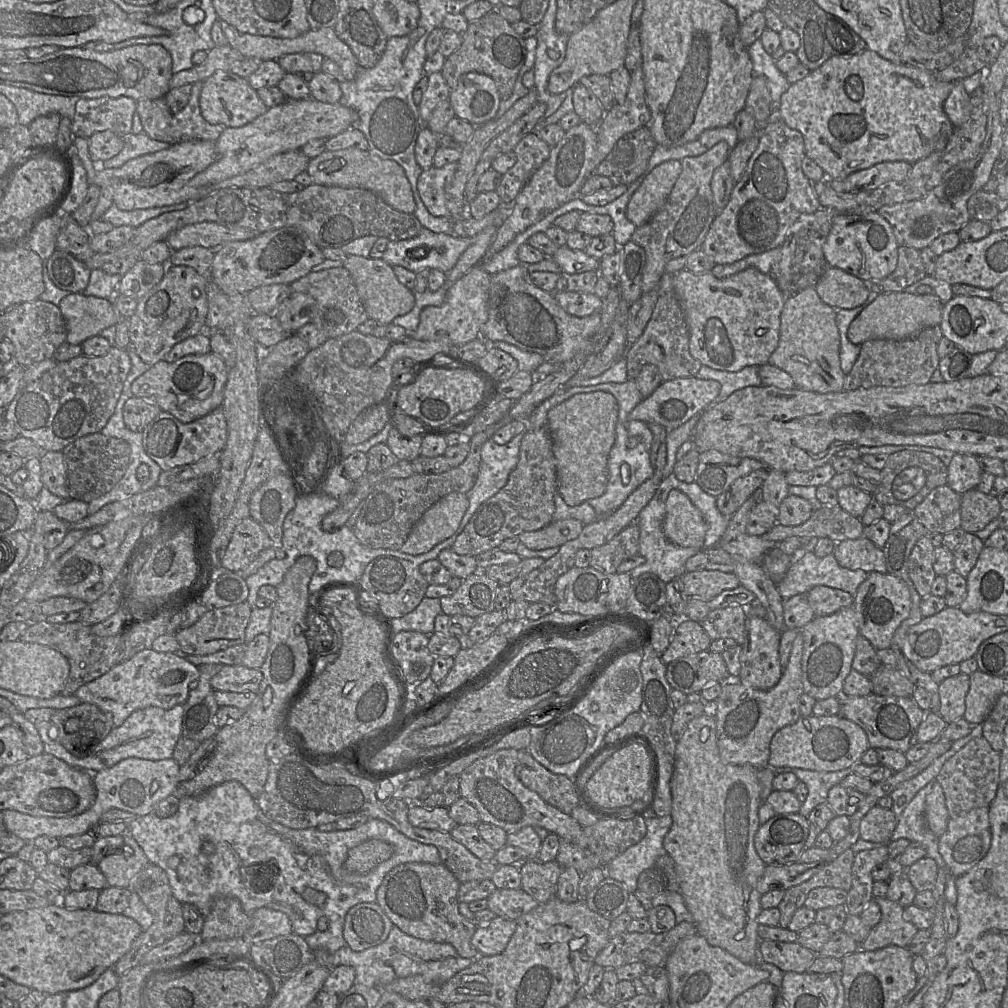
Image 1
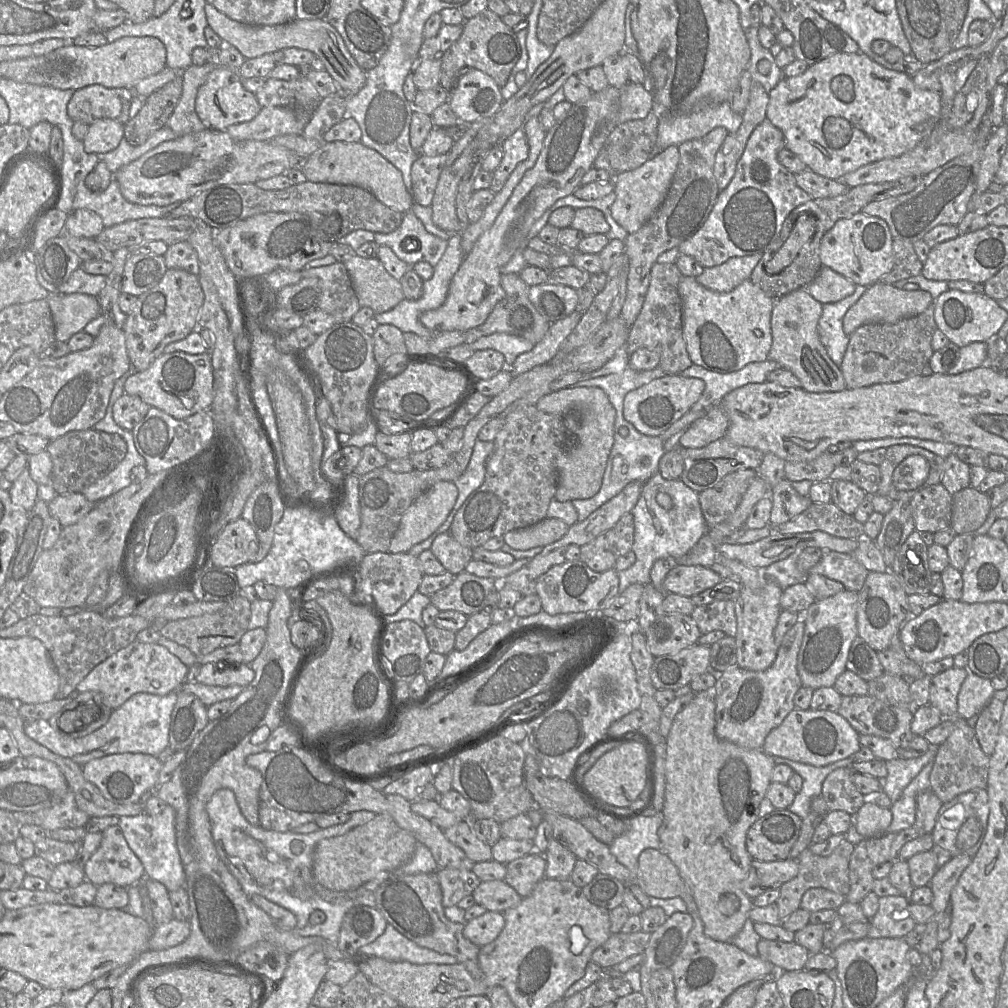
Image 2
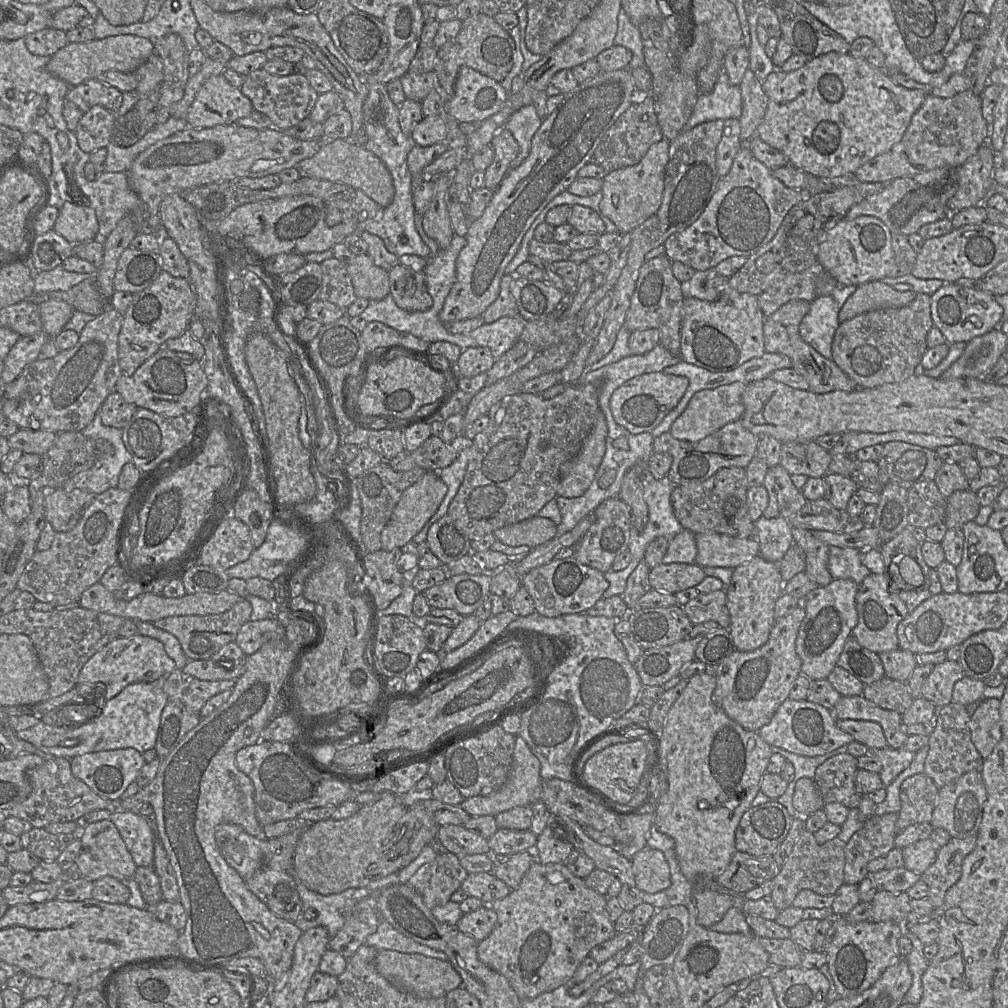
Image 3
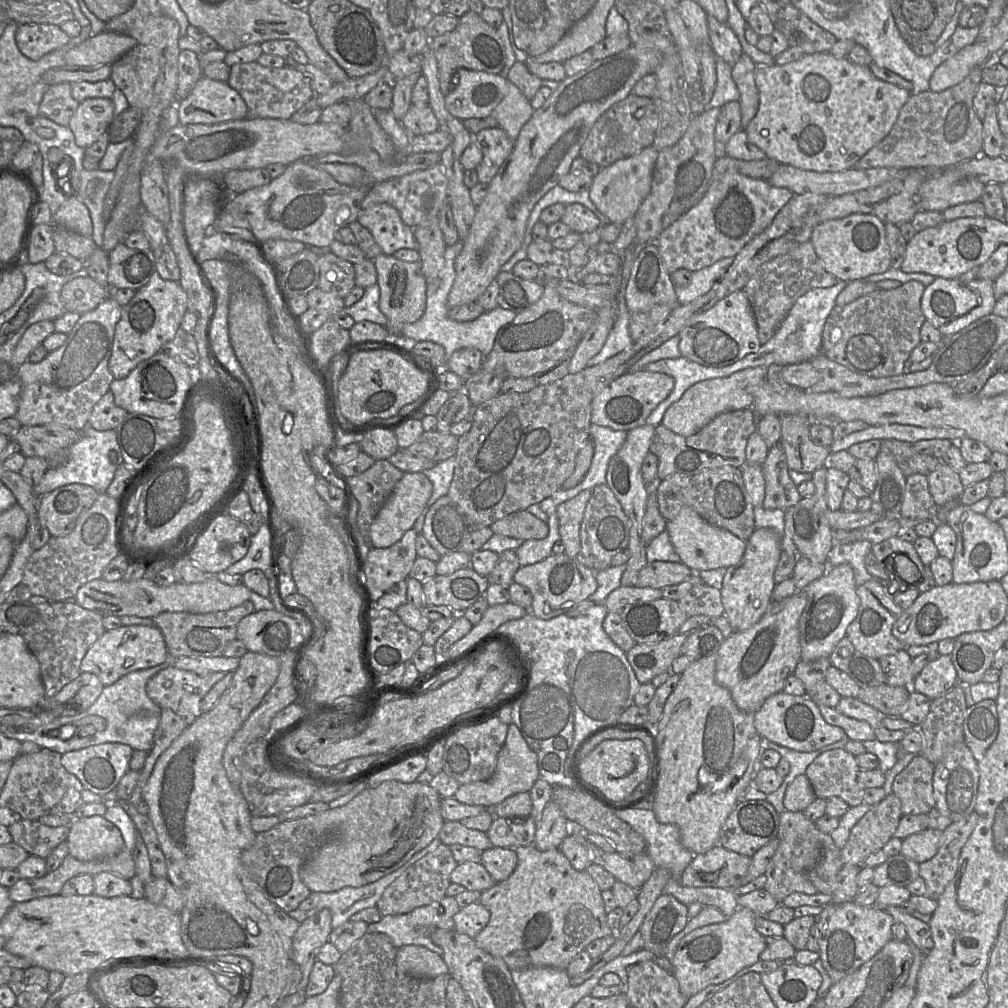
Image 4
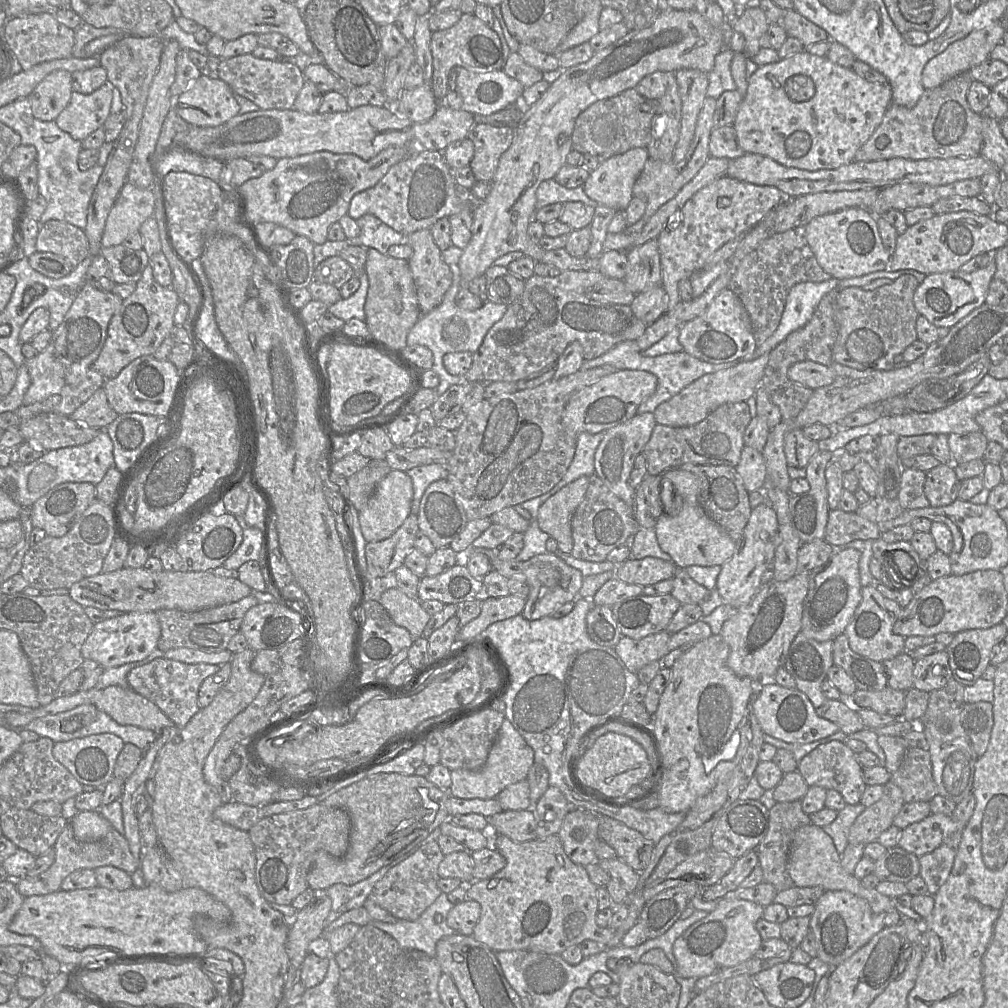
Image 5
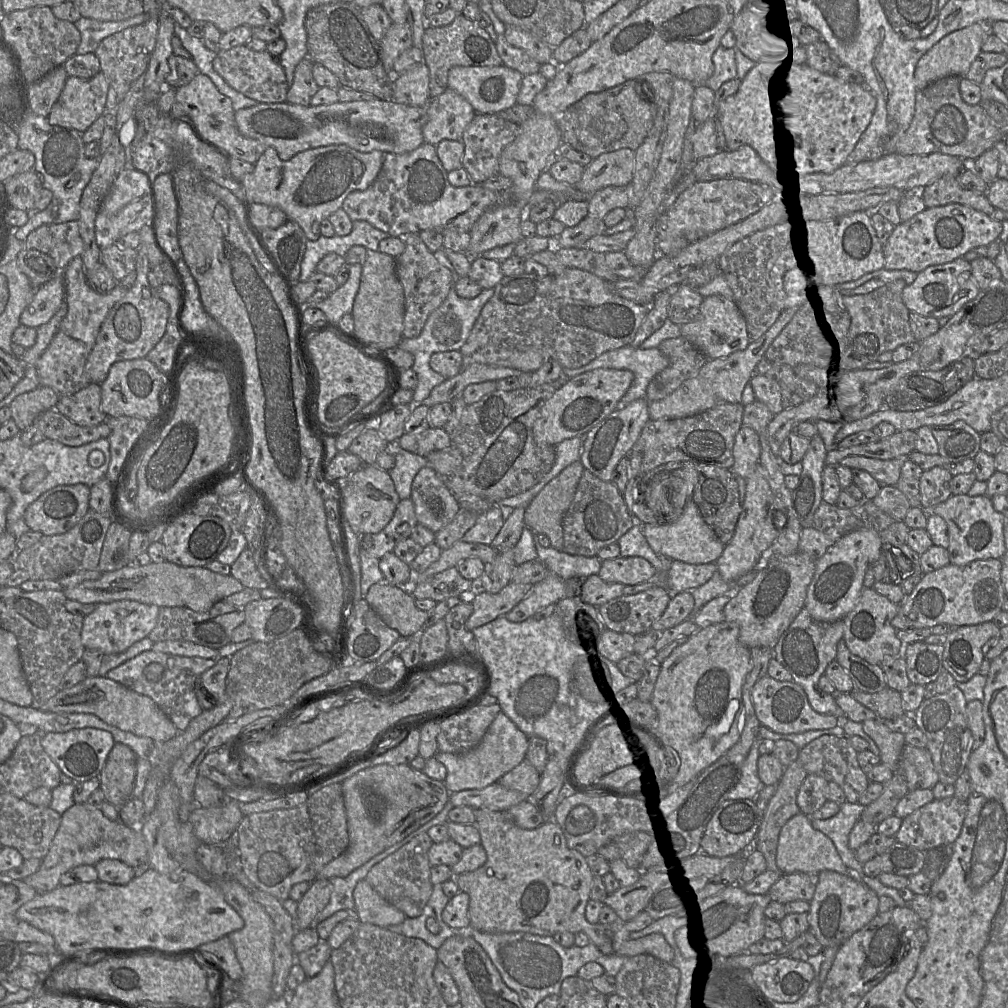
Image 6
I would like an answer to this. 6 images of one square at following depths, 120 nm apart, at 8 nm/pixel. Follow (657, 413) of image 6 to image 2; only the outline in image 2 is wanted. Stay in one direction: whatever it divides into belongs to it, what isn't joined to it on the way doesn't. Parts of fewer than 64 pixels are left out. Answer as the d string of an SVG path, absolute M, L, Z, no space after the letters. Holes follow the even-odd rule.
M719 404L714 405L681 435L680 446L702 448L724 437L728 427L729 419L726 413Z

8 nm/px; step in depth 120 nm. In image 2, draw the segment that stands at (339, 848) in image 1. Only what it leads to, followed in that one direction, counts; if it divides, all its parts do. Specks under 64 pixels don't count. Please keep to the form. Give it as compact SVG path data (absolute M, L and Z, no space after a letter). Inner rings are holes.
M228 788L217 790L209 799L206 805L206 810L211 823L212 837L220 859L226 865L230 873L237 879L243 891L248 897L260 895L267 900L278 904L287 910L291 911L297 918L297 929L301 936L317 936L322 937L334 946L338 947L340 929L345 915L354 907L369 906L376 907L376 890L391 876L415 875L435 873L438 870L438 865L428 847L417 841L415 852L412 858L401 867L393 871L385 871L379 873L373 880L365 883L361 887L353 891L333 891L320 885L314 878L313 854L317 844L325 838L340 836L348 831L368 823L375 818L376 814L371 811L360 810L350 814L347 822L339 825L334 825L328 828L321 828L318 831L299 834L293 832L276 832L266 830L261 826L250 824L241 813L241 810L236 801L235 794ZM167 805L158 815L148 815L144 812L137 816L121 816L118 825L134 854L141 861L145 878L162 883L168 890L184 888L185 873L175 835L175 811ZM320 910L326 914L326 921L319 925L309 925L310 915Z

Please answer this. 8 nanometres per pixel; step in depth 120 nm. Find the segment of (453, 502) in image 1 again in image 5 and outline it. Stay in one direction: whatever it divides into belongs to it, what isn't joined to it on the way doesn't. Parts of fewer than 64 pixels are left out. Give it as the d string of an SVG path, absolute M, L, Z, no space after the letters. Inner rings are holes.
M391 470L378 483L364 508L358 512L360 528L366 542L387 539L403 524L411 513L413 494L412 479L400 470Z

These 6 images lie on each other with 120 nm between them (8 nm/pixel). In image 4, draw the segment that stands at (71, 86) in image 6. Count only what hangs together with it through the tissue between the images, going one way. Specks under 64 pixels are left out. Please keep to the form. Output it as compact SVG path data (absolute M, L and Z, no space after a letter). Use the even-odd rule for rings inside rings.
M89 98L80 102L68 125L73 132L77 146L87 148L105 135L114 118L113 111L113 101L109 98Z

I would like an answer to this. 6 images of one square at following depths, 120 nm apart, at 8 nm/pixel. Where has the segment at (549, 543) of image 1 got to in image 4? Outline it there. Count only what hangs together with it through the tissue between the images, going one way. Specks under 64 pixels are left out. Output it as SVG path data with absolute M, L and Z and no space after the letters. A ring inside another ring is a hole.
M526 510L511 513L494 522L493 534L524 540L540 540L549 533L548 524Z

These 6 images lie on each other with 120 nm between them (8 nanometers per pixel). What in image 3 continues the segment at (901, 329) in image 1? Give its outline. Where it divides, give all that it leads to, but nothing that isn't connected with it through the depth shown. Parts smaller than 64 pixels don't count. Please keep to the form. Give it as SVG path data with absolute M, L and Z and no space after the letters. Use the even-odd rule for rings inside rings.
M880 280L863 283L849 296L838 314L840 323L862 313L885 308L900 308L910 304L914 291L897 291Z

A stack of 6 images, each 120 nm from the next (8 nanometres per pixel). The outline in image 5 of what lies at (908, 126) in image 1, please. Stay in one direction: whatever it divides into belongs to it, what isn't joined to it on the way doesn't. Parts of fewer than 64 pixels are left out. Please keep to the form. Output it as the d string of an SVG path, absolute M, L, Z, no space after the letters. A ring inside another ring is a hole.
M802 51L761 66L750 76L733 127L737 142L746 153L768 156L787 167L809 171L831 170L854 161L856 152L881 124L891 104L889 83L869 82L852 68L844 68L827 57Z

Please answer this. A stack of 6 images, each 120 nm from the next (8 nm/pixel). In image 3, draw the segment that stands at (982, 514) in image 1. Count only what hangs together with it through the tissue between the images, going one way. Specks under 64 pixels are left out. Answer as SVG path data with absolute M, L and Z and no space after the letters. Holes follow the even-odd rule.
M969 489L956 491L947 497L944 524L948 529L961 529L964 524L975 521L980 508L981 505L979 504L976 493Z

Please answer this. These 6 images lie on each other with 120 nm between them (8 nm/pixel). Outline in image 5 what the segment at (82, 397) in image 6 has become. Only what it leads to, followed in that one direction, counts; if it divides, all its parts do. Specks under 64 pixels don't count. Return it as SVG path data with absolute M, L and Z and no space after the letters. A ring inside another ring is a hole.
M101 387L70 417L88 427L105 429L118 417L118 413L109 405L106 392Z

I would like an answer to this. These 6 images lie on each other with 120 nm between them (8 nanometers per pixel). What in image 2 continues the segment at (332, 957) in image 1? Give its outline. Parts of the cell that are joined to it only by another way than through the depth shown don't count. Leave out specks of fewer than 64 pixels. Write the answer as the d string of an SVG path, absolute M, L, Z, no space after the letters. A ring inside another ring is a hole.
M389 923L385 932L372 943L361 947L354 958L369 957L380 957L395 962L407 961L417 965L458 963L454 956L418 946Z

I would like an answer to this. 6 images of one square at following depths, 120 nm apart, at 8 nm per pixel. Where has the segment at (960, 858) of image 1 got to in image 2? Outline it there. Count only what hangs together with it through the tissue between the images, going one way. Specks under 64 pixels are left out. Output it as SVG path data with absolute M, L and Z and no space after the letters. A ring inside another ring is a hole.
M985 789L962 793L943 803L932 831L934 844L948 850L951 856L967 855L973 858L985 837L989 817L989 796Z

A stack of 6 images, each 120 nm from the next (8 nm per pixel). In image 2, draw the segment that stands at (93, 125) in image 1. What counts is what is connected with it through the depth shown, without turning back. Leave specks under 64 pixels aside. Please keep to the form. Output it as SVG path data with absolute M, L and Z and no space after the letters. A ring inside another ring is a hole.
M93 84L75 90L68 102L67 112L74 121L87 125L98 119L109 118L121 124L129 119L133 90L127 88L107 88Z

